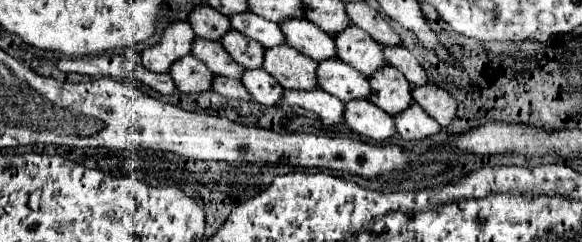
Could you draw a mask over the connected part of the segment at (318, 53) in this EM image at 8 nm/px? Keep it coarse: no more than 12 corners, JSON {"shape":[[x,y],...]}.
{"shape":[[284,19],[286,43],[314,61],[336,57],[332,35],[306,19]]}

